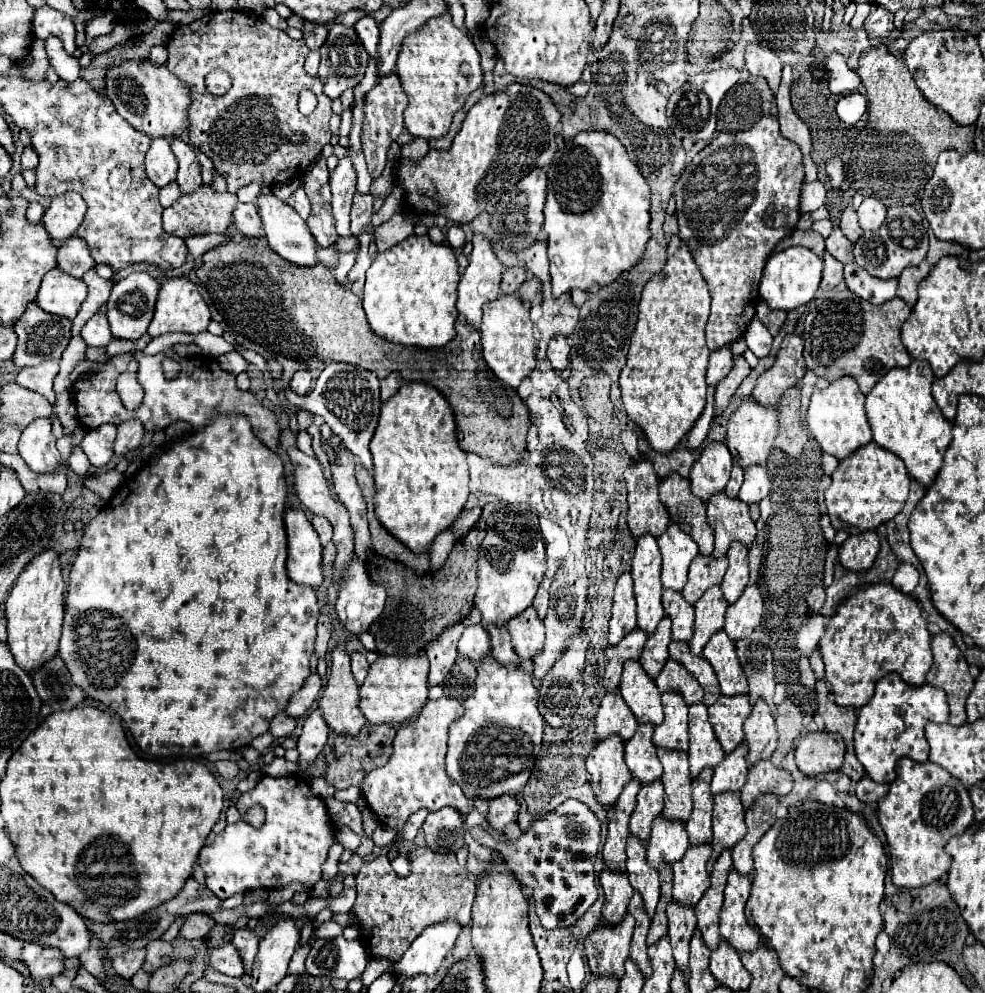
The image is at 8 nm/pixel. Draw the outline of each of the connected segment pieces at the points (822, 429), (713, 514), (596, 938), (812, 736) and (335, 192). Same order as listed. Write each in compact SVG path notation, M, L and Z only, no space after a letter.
M840 377L828 387L816 391L810 399L810 409L806 413L806 423L814 439L820 443L822 451L834 455L836 459L850 457L856 449L872 441L870 425L864 411L864 395L858 389L858 383L852 377Z
M718 493L708 501L708 525L712 527L716 539L712 553L716 559L726 555L732 541L740 541L750 547L756 537L756 527L750 519L748 505L726 497L726 493Z
M626 915L624 921L616 927L602 925L592 931L586 939L586 959L590 971L598 977L616 977L624 975L624 961L628 959L630 939L634 931L634 917Z
M808 733L796 747L796 765L806 777L838 771L844 763L844 741L836 733Z
M342 157L336 171L330 175L332 189L332 213L336 217L336 229L340 237L352 237L350 231L350 205L356 193L356 171L350 157Z

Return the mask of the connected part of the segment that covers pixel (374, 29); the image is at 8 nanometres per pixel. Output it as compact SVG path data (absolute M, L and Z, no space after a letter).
M364 15L356 25L354 25L354 31L356 35L360 37L364 49L368 51L370 57L376 57L376 49L378 49L378 25L374 21L374 17L370 15Z

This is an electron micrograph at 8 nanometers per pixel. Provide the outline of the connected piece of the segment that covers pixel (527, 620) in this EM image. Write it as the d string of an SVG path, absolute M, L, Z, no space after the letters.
M534 607L524 609L520 617L512 617L506 629L512 635L512 647L522 659L532 659L544 647L544 623L538 619Z

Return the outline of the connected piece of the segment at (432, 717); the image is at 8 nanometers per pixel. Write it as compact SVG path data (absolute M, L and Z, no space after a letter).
M442 697L438 701L428 701L410 725L398 729L390 761L384 767L368 773L368 777L364 777L360 785L362 795L366 795L368 807L376 813L382 825L398 829L418 809L438 811L442 807L454 807L462 815L472 811L472 801L466 795L462 795L460 785L456 785L444 769L448 727L450 723L460 719L462 713L464 707L460 701Z

